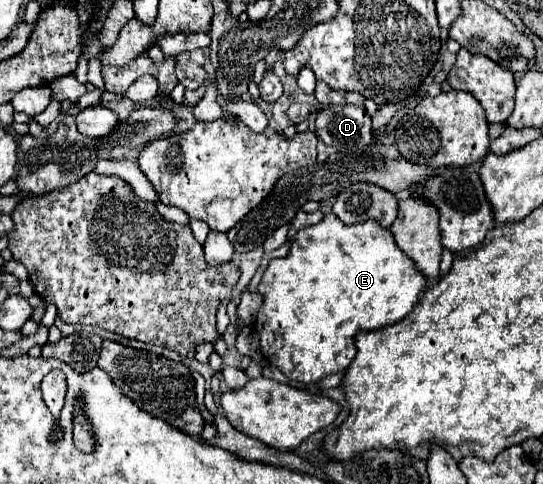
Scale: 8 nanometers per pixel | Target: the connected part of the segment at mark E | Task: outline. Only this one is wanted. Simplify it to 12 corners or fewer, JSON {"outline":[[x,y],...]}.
{"outline":[[374,221],[296,233],[254,331],[290,381],[346,371],[356,333],[424,287]]}

